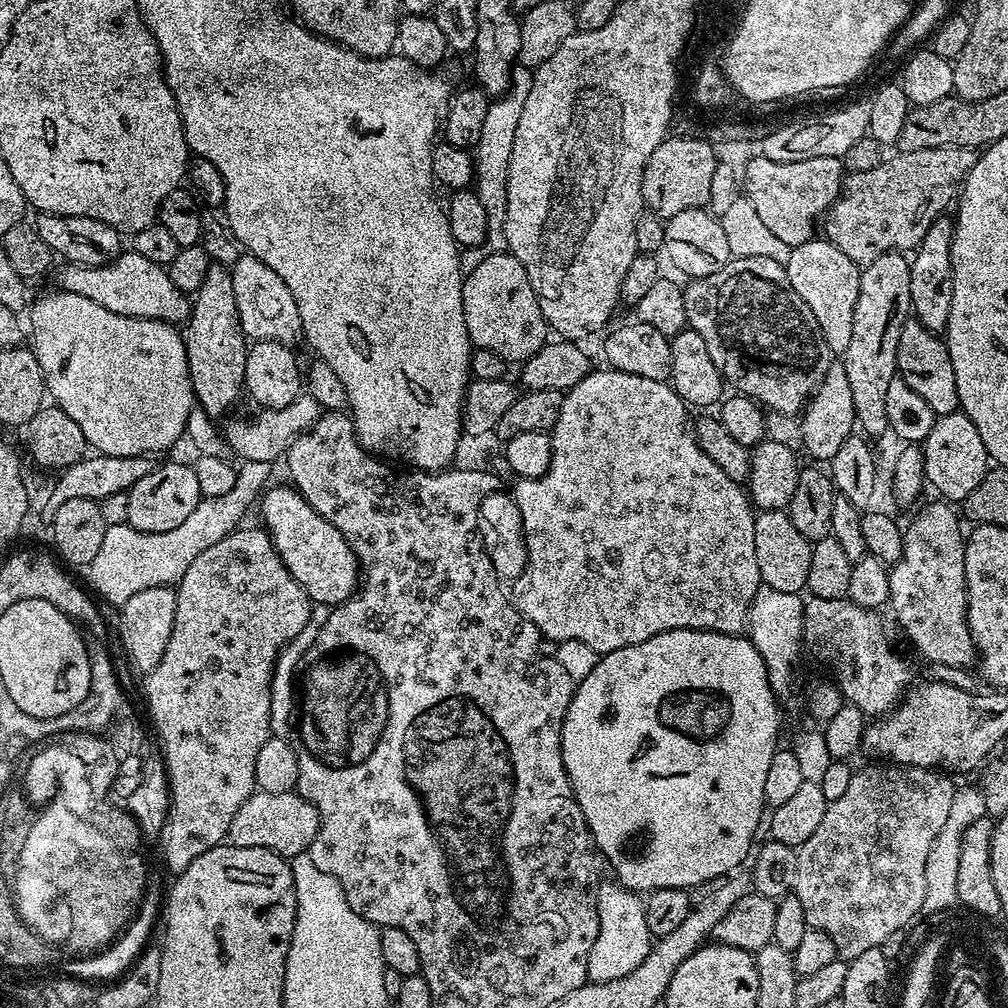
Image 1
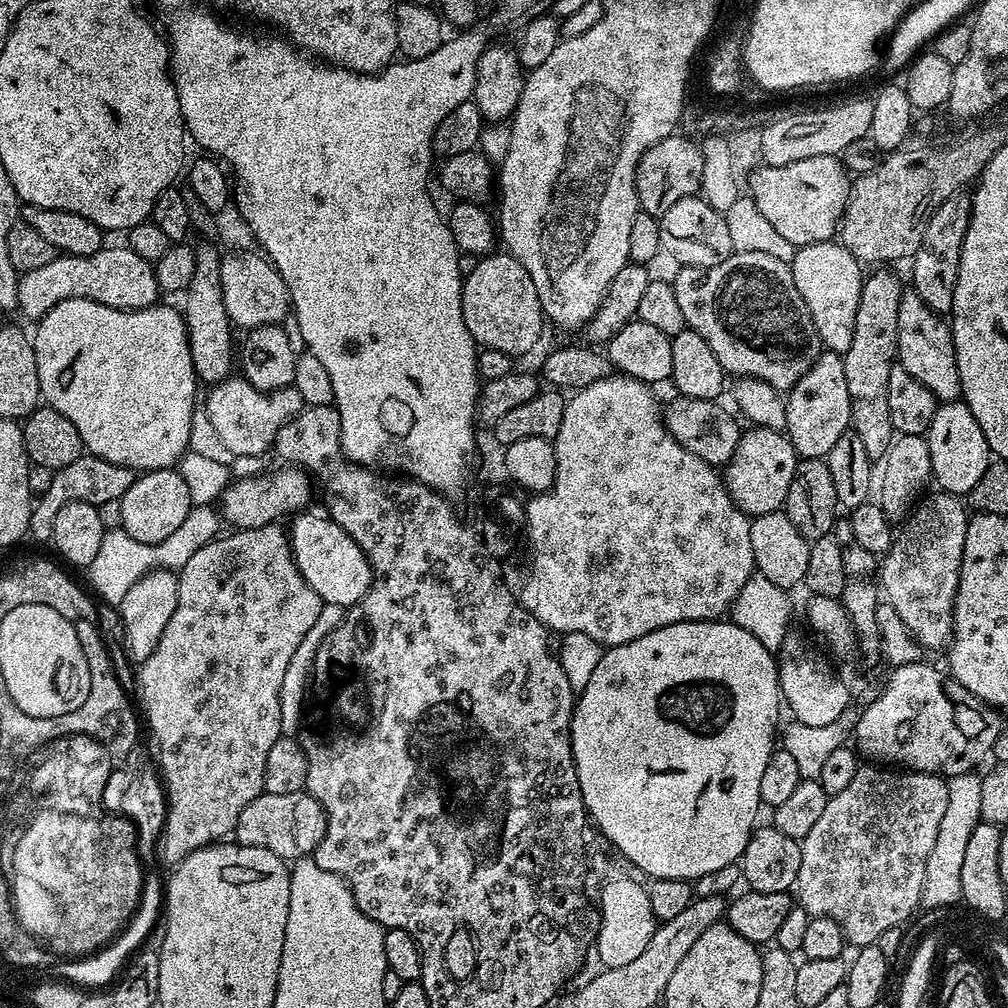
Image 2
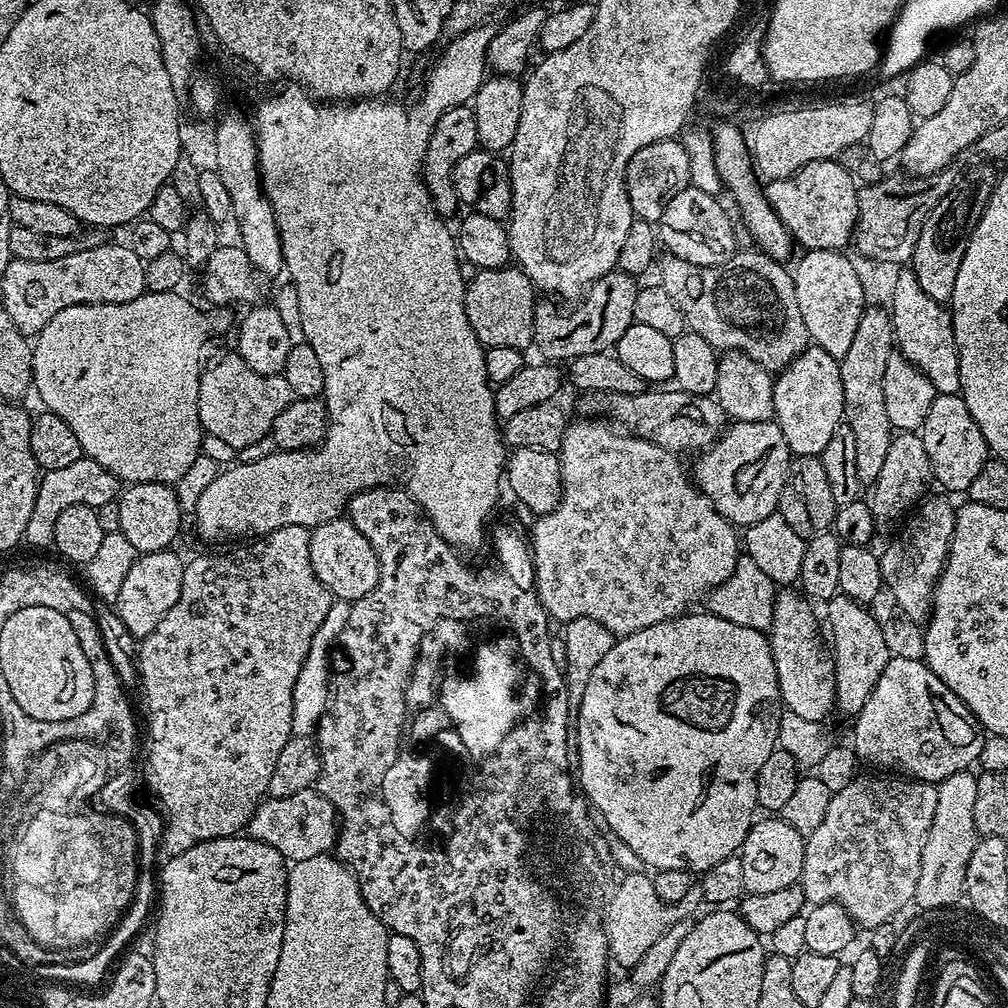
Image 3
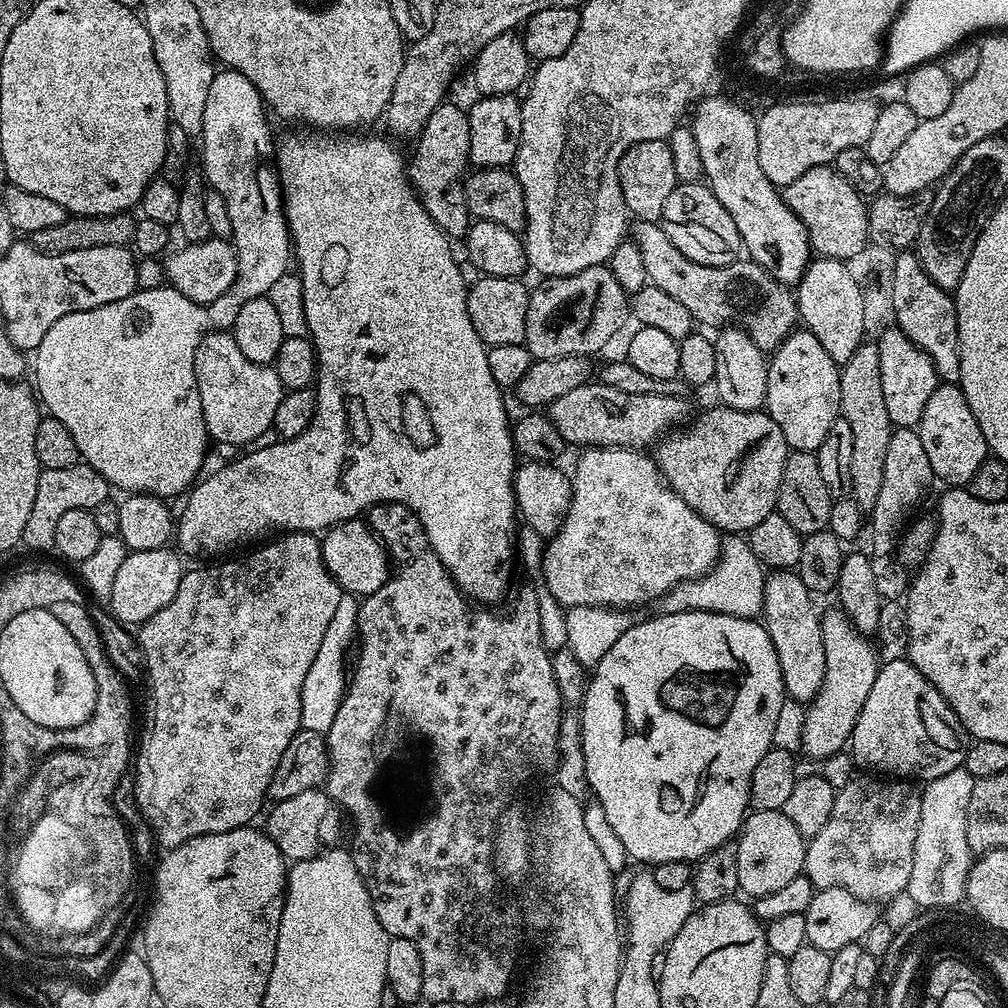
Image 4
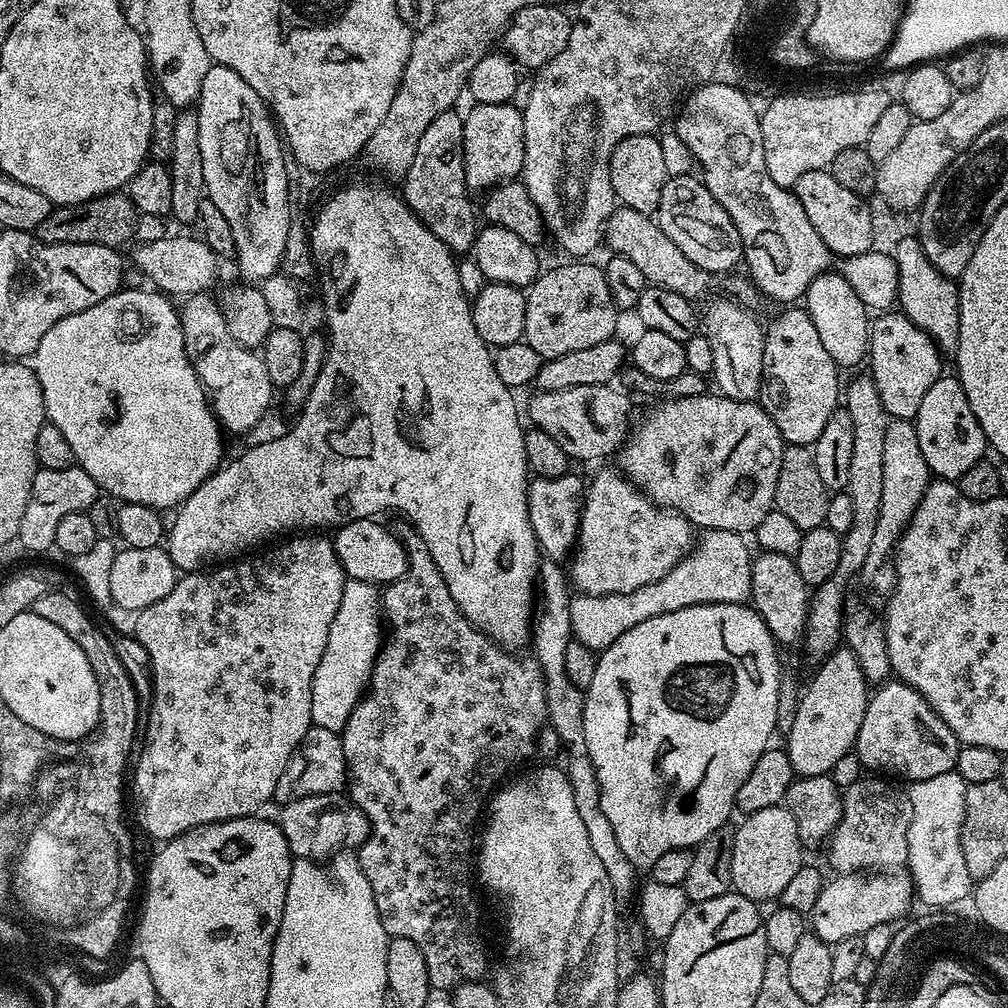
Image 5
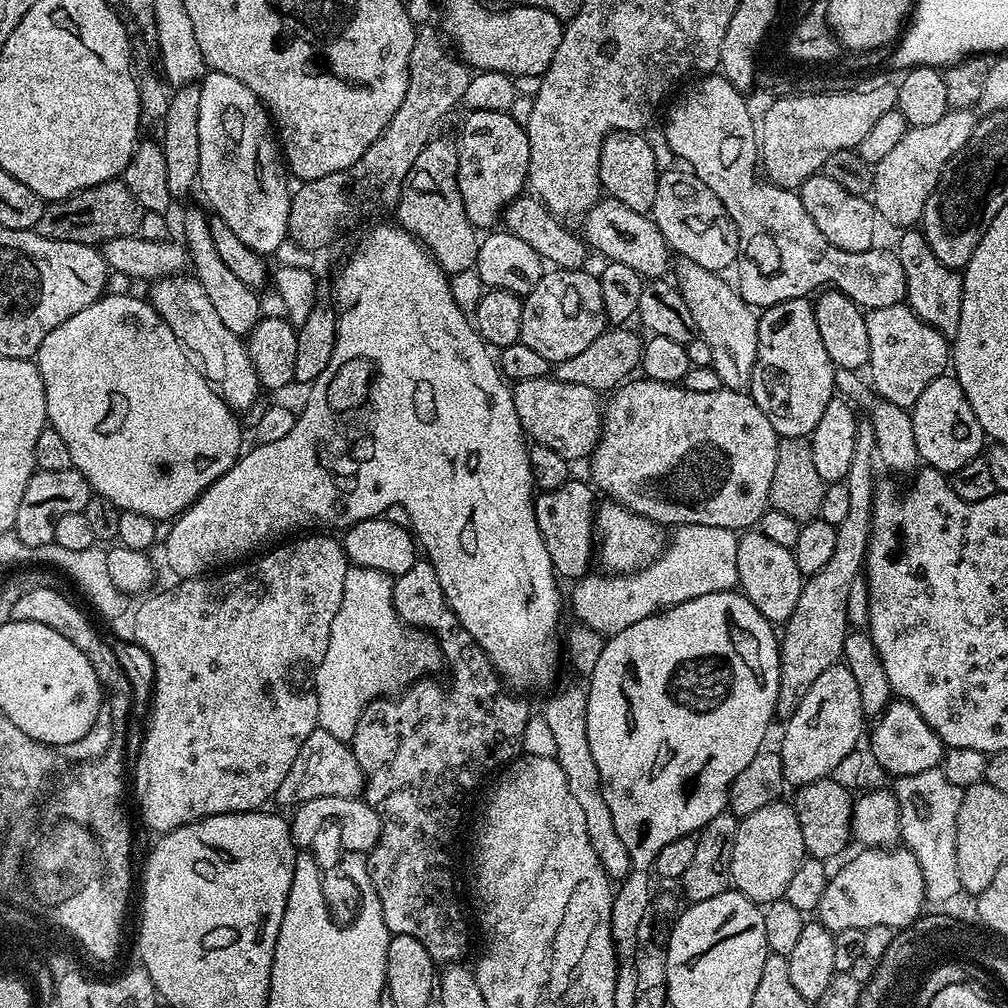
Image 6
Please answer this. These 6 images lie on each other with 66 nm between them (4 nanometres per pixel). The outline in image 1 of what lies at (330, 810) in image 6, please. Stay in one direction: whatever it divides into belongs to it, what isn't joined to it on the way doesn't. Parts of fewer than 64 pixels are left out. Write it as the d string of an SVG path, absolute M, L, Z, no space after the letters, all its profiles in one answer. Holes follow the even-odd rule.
M257 790L250 799L242 802L242 806L238 806L238 814L234 814L234 822L230 822L226 840L236 848L265 848L279 856L291 858L307 853L319 829L318 810L303 796L295 791L266 794Z

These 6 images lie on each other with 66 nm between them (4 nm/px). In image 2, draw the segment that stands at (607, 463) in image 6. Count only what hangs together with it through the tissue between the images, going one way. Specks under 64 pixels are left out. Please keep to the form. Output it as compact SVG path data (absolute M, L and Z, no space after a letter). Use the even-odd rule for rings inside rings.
M749 427L741 435L738 450L732 456L731 462L723 465L724 488L749 517L779 512L784 507L784 499L790 490L797 463L796 447L783 431Z

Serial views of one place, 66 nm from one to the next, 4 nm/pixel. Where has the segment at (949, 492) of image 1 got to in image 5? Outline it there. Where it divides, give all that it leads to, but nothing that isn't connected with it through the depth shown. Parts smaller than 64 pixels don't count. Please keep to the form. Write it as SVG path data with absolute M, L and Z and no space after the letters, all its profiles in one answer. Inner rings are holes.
M941 374L934 386L926 390L914 423L922 455L933 477L959 481L960 476L970 470L970 466L985 459L986 441L982 426L978 426L978 418L974 418L974 410L970 410L970 401L966 399L966 390L962 390L955 375Z

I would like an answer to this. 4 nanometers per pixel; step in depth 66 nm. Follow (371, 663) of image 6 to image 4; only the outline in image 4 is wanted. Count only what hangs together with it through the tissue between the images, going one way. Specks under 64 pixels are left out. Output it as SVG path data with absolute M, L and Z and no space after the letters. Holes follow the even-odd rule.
M351 594L341 595L338 610L334 610L334 618L330 618L330 626L326 626L326 635L322 637L322 646L318 646L318 654L314 654L314 662L310 662L310 671L306 673L306 682L302 682L302 718L300 727L306 732L326 734L338 714L338 708L344 697L346 687L346 668L344 672L344 651L353 647L357 639L356 613L357 597Z

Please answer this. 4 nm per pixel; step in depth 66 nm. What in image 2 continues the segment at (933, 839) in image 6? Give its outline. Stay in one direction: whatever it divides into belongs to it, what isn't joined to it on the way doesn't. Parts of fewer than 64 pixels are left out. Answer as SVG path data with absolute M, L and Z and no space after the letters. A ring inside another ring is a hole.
M970 771L947 777L946 814L942 814L942 826L938 826L938 838L926 862L926 878L920 895L920 903L925 909L948 910L951 904L961 903L962 861L966 845L970 842L970 834L974 834L974 826L982 823L982 779L976 775L975 771Z

